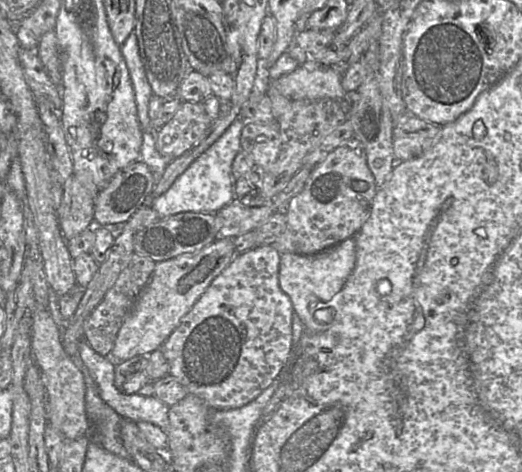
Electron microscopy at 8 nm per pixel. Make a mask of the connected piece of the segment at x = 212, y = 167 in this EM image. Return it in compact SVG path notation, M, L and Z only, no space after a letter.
M236 120L223 135L201 154L163 194L155 198L152 207L158 218L164 219L182 212L214 213L231 203L234 196L232 163L242 151L240 136L244 121Z

